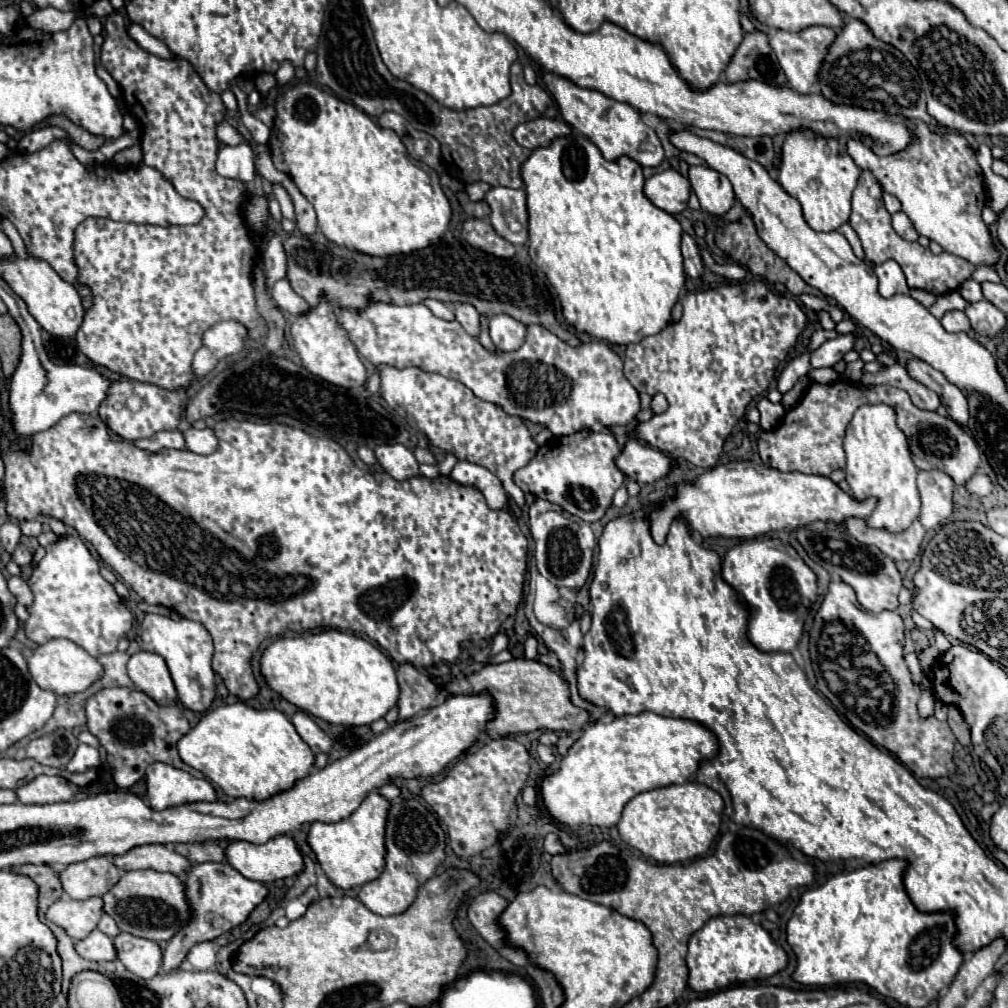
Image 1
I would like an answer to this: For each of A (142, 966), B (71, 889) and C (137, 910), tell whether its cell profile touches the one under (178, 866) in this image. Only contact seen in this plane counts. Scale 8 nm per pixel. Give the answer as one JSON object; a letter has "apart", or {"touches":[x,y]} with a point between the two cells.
{"A":"apart","B":{"touches":[115,865]},"C":{"touches":[155,871]}}

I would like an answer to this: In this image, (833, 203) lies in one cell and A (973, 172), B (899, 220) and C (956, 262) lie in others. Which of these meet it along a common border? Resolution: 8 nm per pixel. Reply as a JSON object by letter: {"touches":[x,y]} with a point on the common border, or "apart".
{"A":{"touches":[851,157]},"B":"apart","C":{"touches":[852,196]}}

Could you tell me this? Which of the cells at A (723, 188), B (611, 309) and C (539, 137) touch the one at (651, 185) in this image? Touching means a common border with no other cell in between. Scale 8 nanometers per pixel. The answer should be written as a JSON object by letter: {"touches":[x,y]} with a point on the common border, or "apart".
{"A":{"touches":[688,180]},"B":{"touches":[653,203]},"C":"apart"}

